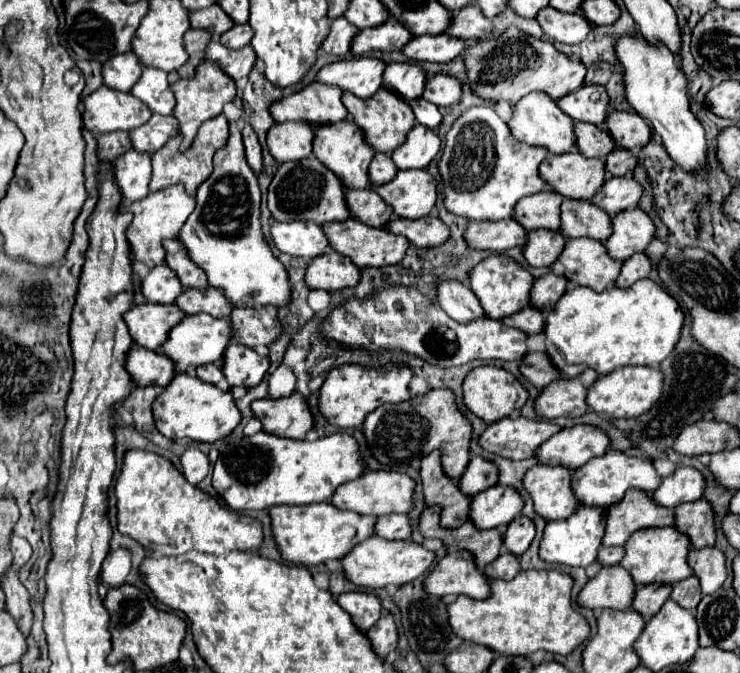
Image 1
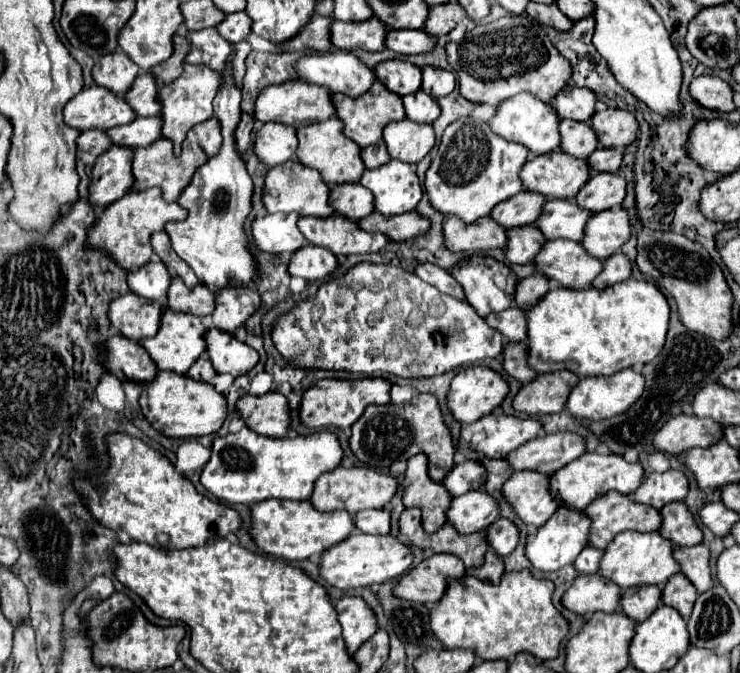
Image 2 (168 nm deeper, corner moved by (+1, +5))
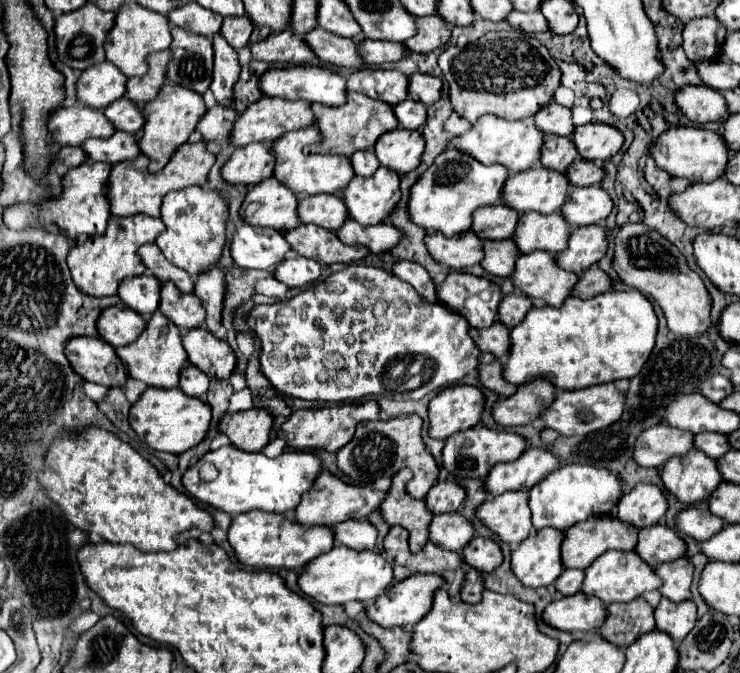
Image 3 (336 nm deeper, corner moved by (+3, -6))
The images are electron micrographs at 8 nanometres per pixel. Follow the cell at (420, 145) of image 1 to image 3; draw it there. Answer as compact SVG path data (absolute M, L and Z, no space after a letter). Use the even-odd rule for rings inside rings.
M395 128L393 132L381 134L375 144L375 156L383 166L397 174L407 174L419 166L425 140L421 132Z

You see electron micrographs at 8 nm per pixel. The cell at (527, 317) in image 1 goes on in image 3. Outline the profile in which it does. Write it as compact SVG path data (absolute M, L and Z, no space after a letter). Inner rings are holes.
M497 320L495 324L491 324L491 328L471 328L469 334L481 352L491 352L499 362L505 360L509 352L509 328L505 328L505 324Z

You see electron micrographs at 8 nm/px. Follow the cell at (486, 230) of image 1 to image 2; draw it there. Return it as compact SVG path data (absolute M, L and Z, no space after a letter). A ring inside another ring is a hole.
M449 217L443 223L445 245L451 251L487 251L507 245L507 231L491 217L483 217L471 225L459 221L459 217Z

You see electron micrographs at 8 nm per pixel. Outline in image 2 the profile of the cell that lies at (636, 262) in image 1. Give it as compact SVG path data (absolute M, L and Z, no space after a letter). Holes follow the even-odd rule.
M615 253L611 255L607 261L603 261L603 271L601 275L593 281L593 287L601 289L619 281L625 281L631 277L631 261L625 253Z

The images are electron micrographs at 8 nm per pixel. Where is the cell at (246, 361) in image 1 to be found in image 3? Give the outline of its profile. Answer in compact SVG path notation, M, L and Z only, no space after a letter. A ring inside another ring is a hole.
M193 328L181 336L191 364L201 368L209 378L229 378L237 360L227 342L215 338L205 328Z

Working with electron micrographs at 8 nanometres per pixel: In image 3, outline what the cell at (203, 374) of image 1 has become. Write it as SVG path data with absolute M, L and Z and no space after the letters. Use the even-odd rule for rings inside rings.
M185 364L179 376L179 388L187 394L187 396L199 396L203 392L207 392L209 388L209 378L205 376L205 372L201 372L197 366L193 364Z

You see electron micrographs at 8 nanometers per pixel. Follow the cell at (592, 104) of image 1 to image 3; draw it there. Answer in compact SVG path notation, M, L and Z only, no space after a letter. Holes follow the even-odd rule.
M549 102L535 114L535 126L543 134L557 134L557 136L571 136L573 132L573 120L571 120L571 108L559 106L555 102Z

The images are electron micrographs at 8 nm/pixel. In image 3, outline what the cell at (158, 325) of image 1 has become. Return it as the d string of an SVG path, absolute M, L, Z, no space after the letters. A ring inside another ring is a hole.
M125 304L105 308L97 318L99 336L113 348L133 342L145 330L145 320Z

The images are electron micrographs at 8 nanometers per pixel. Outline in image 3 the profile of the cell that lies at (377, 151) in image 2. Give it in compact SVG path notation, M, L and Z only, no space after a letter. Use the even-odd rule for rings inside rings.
M369 148L369 150L355 152L351 156L351 166L357 176L371 176L379 168L379 160L377 160L373 148Z

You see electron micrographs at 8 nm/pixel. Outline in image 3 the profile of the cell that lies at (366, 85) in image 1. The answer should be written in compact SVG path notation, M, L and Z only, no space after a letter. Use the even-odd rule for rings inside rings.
M291 66L291 68L269 68L259 78L259 90L263 96L273 98L285 98L285 100L307 100L307 102L319 102L325 106L337 106L345 102L345 78L329 68L319 66Z

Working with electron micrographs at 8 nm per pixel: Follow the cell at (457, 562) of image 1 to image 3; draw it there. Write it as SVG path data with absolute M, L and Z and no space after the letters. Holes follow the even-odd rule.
M411 574L407 580L387 588L375 602L367 604L367 618L381 628L413 626L429 612L429 600L433 600L433 592L441 586L437 576Z

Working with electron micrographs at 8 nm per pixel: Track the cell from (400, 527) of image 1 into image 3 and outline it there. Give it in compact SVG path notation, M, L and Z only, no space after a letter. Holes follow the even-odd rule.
M345 520L335 524L333 538L353 550L373 550L377 540L377 530L367 520Z

